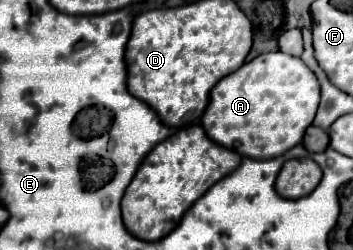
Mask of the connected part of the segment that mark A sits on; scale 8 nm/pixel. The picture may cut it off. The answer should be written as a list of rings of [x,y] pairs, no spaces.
[[[282,51],[264,53],[226,75],[210,91],[210,103],[202,115],[202,127],[212,141],[250,159],[274,159],[298,145],[306,127],[314,121],[320,103],[316,75],[298,57]]]

